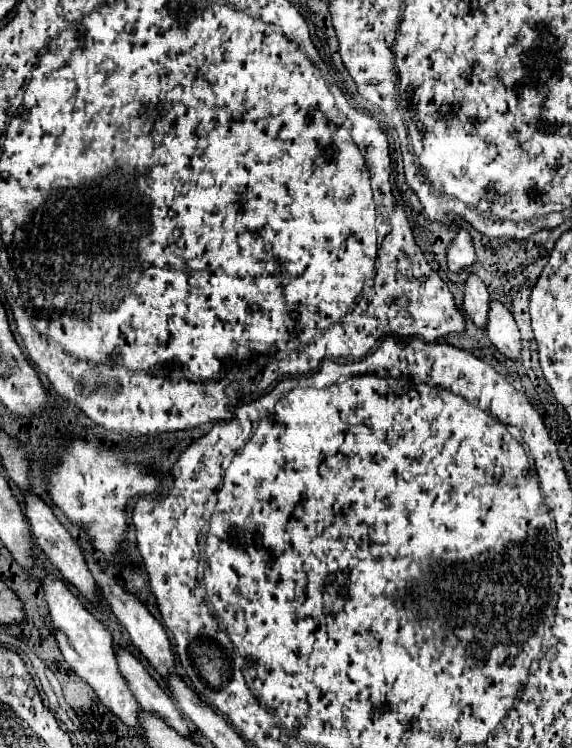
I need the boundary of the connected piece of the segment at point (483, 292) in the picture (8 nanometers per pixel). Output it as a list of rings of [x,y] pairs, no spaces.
[[[469,274],[465,288],[463,288],[463,308],[467,316],[479,326],[485,328],[487,312],[489,312],[489,290],[477,274]]]

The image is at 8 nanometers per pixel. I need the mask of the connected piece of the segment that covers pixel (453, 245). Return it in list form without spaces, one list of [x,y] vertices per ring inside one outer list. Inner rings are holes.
[[[459,228],[455,238],[447,246],[447,264],[451,272],[459,272],[461,268],[469,268],[475,262],[475,250],[471,244],[471,236],[465,228]]]

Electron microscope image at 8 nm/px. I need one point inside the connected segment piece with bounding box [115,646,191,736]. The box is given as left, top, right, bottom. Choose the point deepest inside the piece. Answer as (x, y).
(143, 686)

